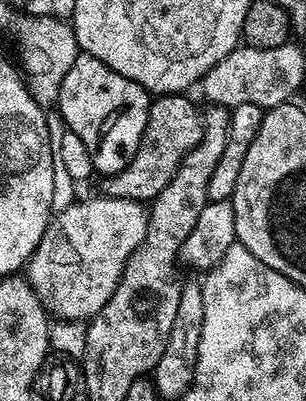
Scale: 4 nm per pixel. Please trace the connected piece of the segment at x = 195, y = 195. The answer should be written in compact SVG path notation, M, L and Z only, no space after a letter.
M209 106L204 109L203 134L199 142L181 160L181 165L175 170L171 182L159 190L159 194L148 205L149 222L147 224L147 235L149 240L157 240L157 244L165 244L165 248L173 248L174 254L180 257L180 248L183 246L191 230L195 227L205 204L210 202L207 194L207 186L211 182L211 173L219 162L220 155L223 154L223 146L227 144L227 134L229 133L230 109L220 106Z

